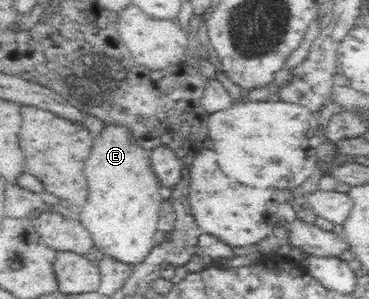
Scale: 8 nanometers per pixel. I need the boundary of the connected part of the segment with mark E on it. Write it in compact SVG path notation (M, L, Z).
M109 124L109 127L105 127L105 131L97 137L93 145L93 153L85 161L85 177L89 183L89 195L87 195L87 203L79 211L79 221L83 223L83 227L89 229L89 233L93 233L92 244L104 256L133 267L139 263L142 264L156 246L153 243L153 237L160 228L158 223L160 210L167 202L166 191L155 177L148 154L149 152L137 144L127 127Z

